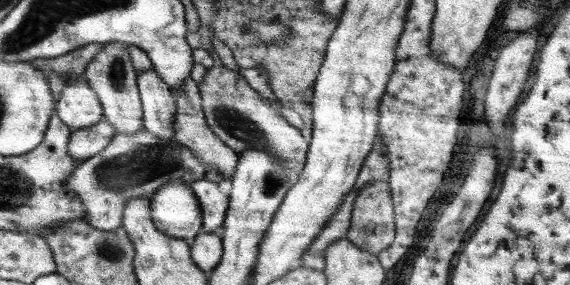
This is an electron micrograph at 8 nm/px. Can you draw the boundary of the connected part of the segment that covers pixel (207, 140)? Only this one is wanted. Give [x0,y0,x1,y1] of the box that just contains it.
[172,76,240,180]

